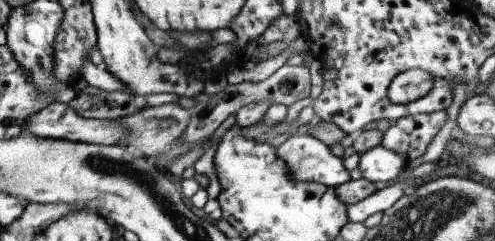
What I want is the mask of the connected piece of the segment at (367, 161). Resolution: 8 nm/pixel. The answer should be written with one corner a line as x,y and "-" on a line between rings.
385,146
372,147
359,153
357,169
361,171
363,179
377,183
377,181
394,181
405,168
406,160
397,152
388,150

